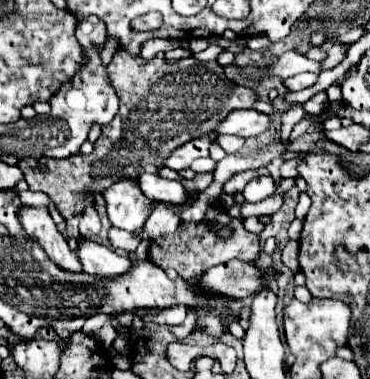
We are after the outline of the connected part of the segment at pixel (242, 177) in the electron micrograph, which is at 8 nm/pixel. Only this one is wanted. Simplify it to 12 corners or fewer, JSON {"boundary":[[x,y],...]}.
{"boundary":[[266,168],[240,172],[232,178],[232,184],[224,185],[223,191],[232,195],[242,193],[251,179],[270,175]]}

